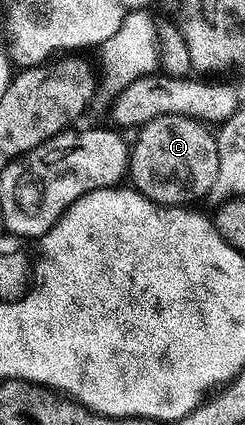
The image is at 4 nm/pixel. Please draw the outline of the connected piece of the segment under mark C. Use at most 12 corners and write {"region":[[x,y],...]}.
{"region":[[156,116],[131,140],[128,179],[157,204],[217,186],[210,125]]}

